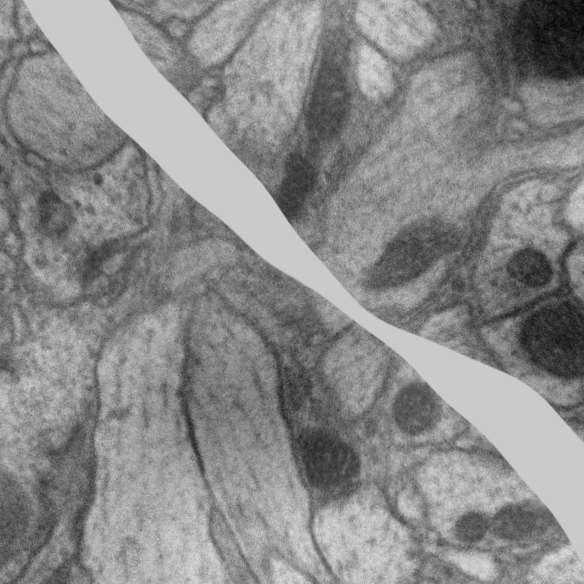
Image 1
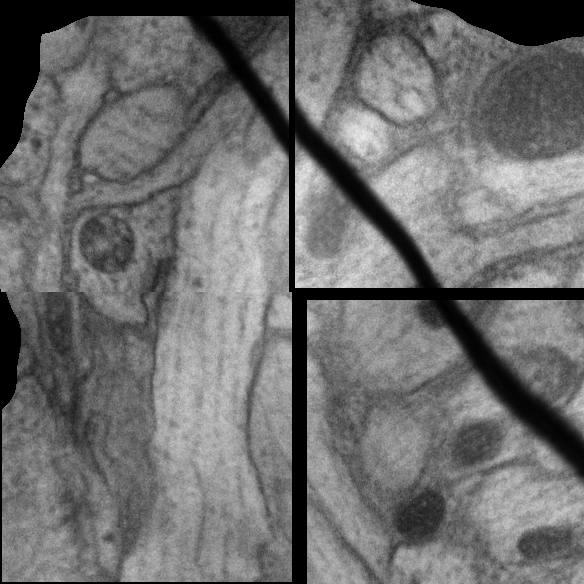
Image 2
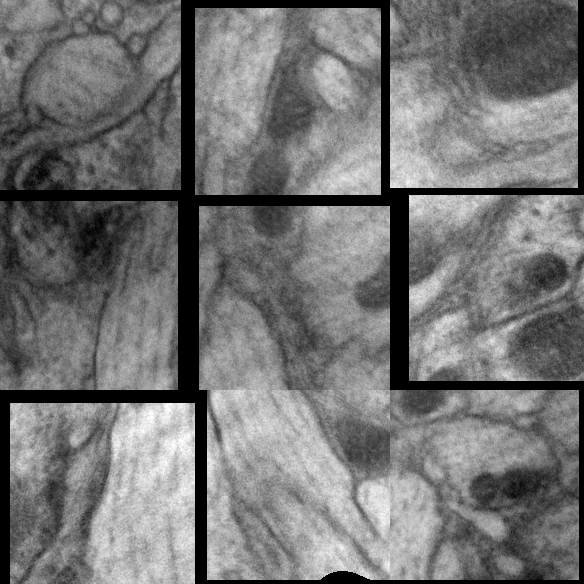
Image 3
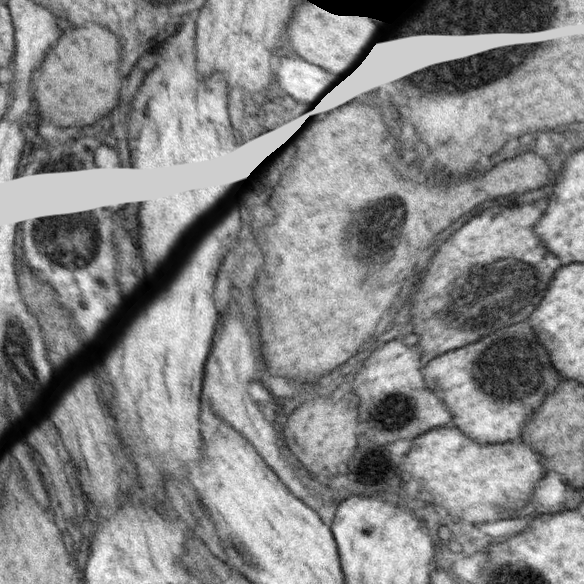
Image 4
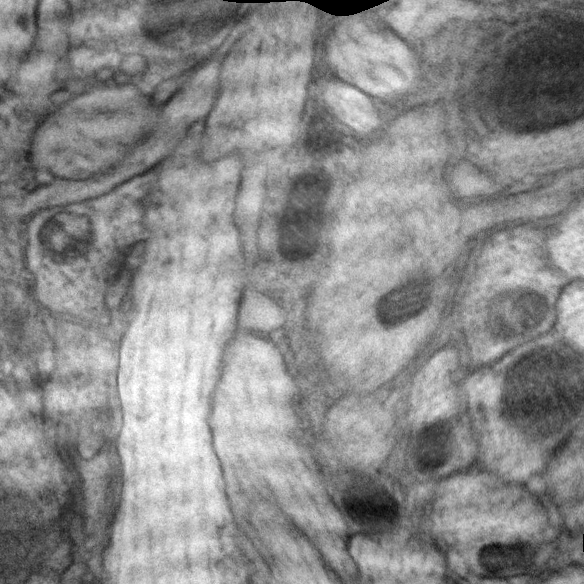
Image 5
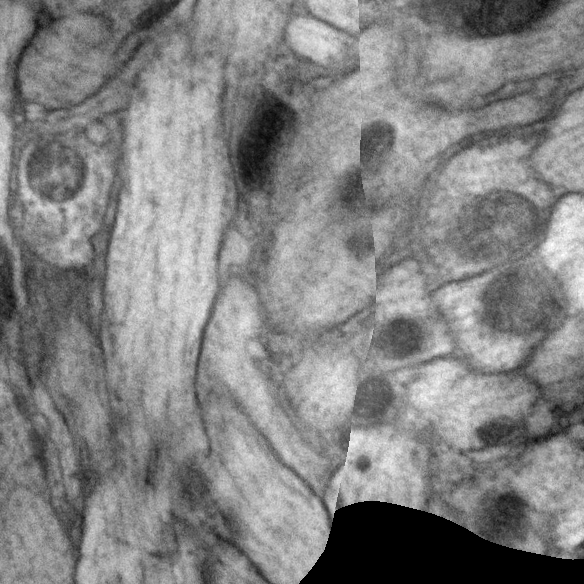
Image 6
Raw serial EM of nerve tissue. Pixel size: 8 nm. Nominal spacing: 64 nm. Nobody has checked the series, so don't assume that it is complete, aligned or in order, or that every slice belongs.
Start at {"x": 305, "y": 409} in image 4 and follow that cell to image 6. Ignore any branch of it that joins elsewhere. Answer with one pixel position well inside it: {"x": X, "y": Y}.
{"x": 326, "y": 387}

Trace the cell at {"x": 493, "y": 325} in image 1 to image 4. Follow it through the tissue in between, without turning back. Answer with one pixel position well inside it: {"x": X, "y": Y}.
{"x": 488, "y": 386}

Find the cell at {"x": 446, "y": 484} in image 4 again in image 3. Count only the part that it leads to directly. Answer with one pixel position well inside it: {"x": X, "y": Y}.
{"x": 490, "y": 464}

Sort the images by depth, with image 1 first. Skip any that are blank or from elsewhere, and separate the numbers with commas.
1, 3, 5, 2, 6, 4

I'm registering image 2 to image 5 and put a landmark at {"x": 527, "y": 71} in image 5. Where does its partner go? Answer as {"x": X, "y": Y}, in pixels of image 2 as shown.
{"x": 529, "y": 99}

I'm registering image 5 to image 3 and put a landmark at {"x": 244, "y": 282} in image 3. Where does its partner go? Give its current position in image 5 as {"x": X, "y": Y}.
{"x": 262, "y": 318}

